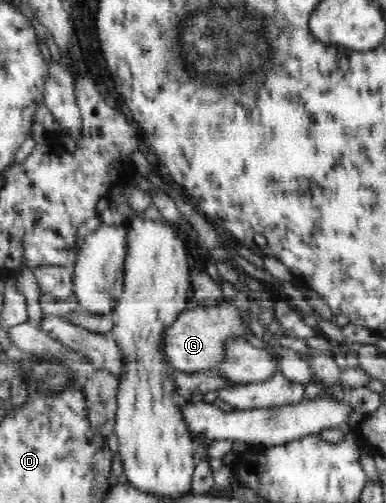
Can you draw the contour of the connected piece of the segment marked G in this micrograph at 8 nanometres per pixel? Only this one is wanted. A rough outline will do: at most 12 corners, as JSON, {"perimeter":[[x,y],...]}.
{"perimeter":[[191,304],[162,335],[180,372],[215,372],[248,330],[240,309]]}

